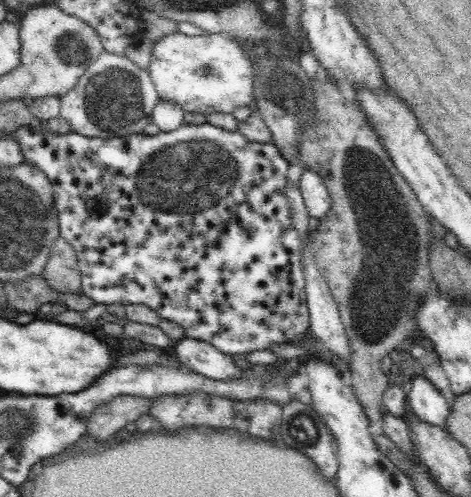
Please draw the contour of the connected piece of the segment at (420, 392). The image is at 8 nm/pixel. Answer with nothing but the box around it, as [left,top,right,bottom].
[407,373,449,426]

